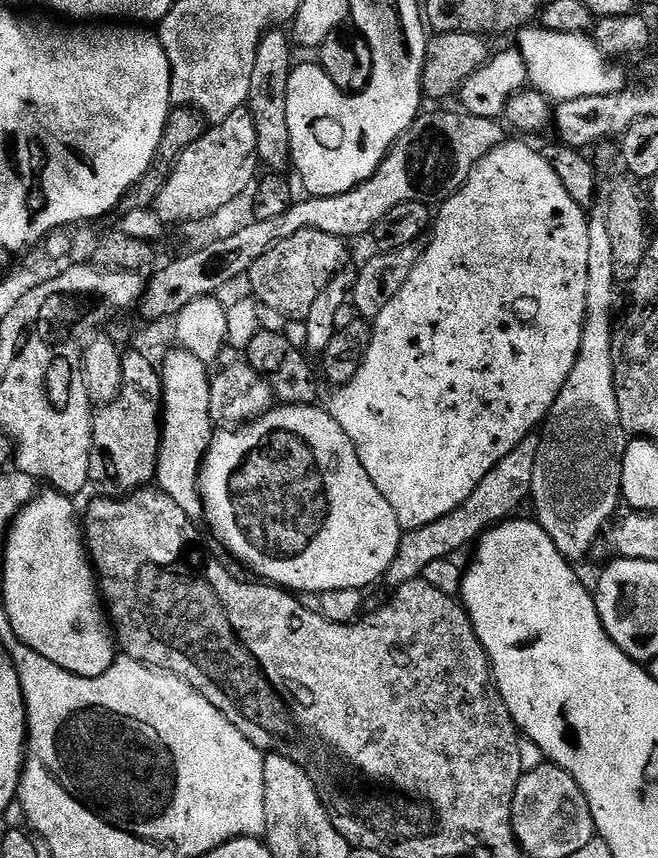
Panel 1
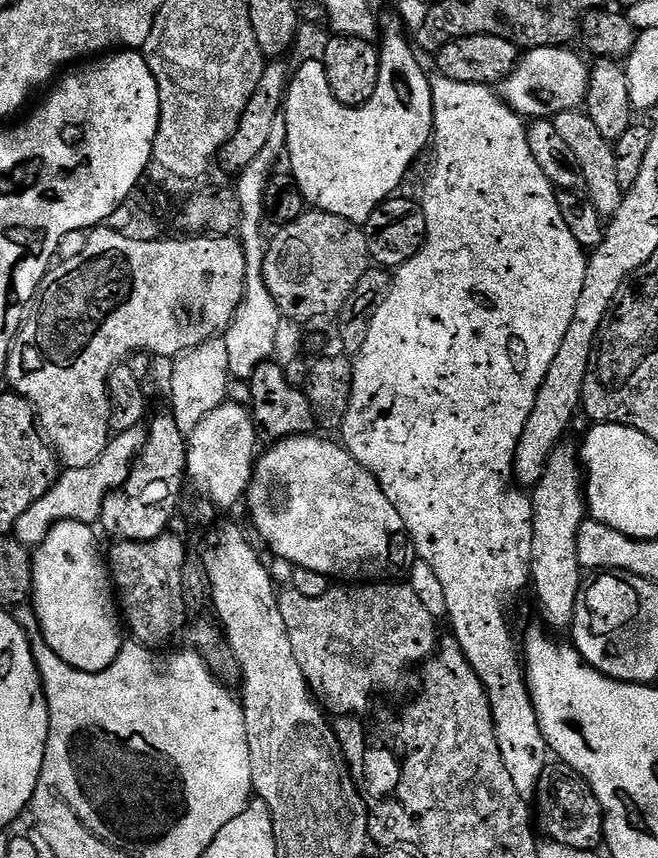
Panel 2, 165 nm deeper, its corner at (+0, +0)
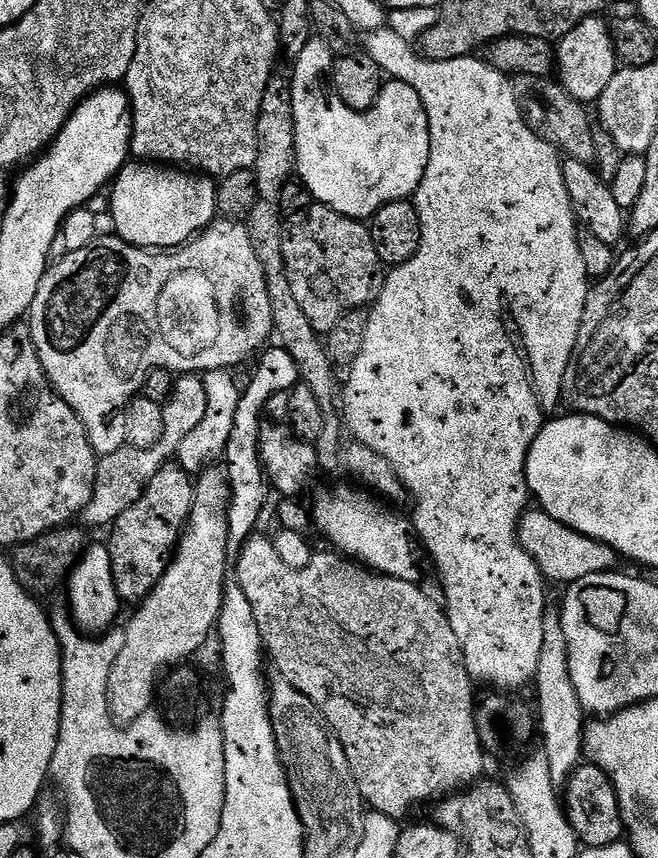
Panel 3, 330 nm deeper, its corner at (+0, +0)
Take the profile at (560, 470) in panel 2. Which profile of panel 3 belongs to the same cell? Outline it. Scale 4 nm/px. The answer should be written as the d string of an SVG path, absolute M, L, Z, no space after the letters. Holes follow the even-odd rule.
M548 610L544 614L542 650L538 654L535 688L534 715L538 721L538 740L544 743L542 755L550 764L550 778L556 789L560 790L567 784L573 770L582 763L586 713L580 705L574 682L570 678L566 634L560 621L560 612L556 610Z

